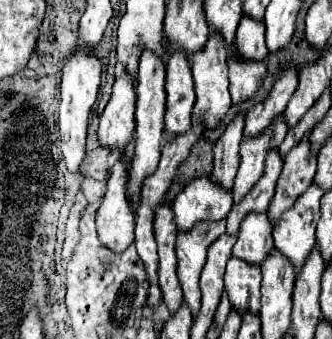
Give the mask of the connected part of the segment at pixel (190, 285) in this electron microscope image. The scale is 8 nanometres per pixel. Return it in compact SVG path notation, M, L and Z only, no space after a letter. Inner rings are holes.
M225 220L215 222L199 222L191 232L177 234L177 276L185 294L185 302L189 304L193 316L199 312L201 306L201 290L199 290L199 276L203 264L207 260L207 248L215 242L221 234L225 234Z

